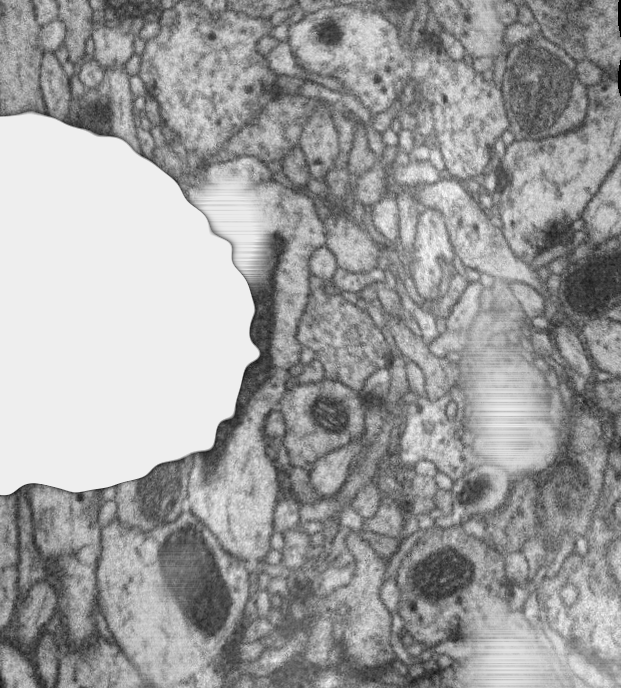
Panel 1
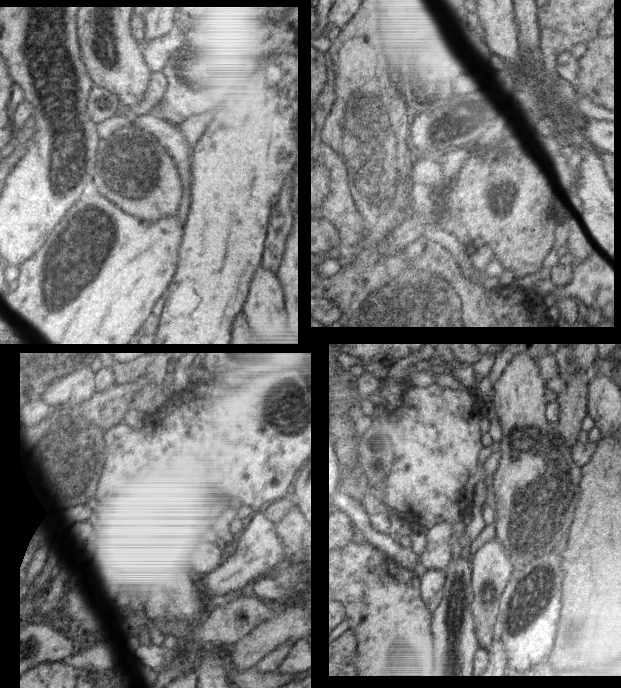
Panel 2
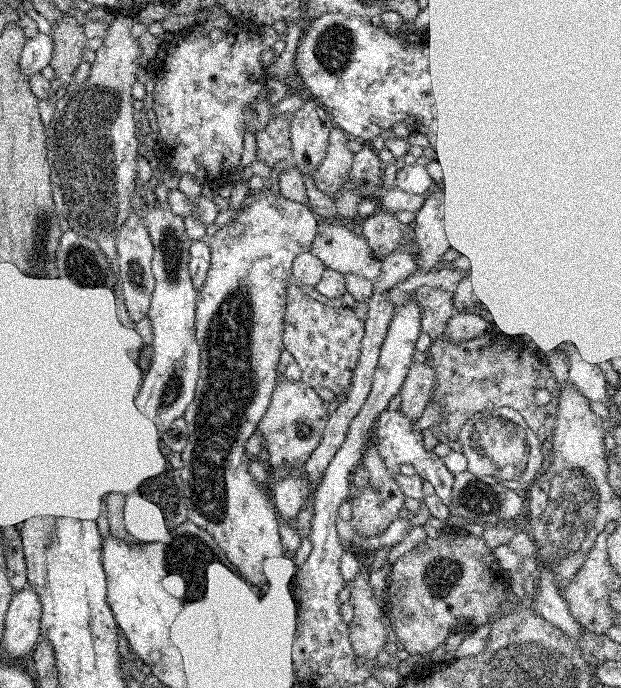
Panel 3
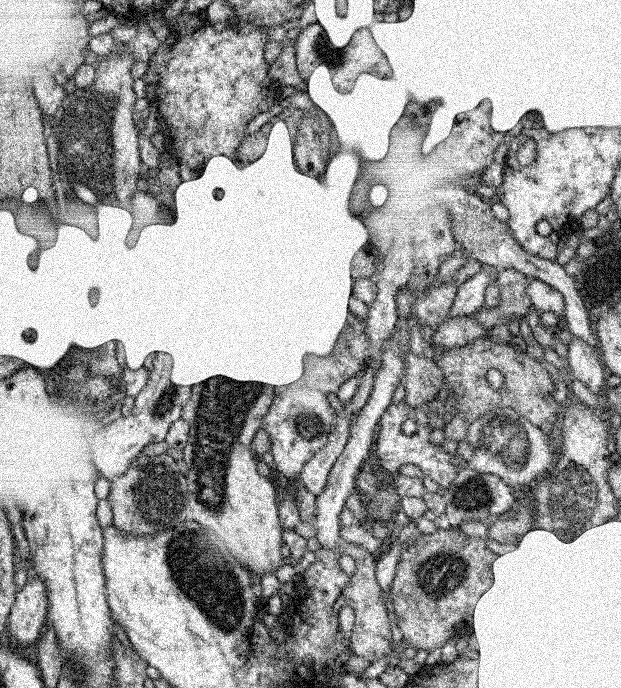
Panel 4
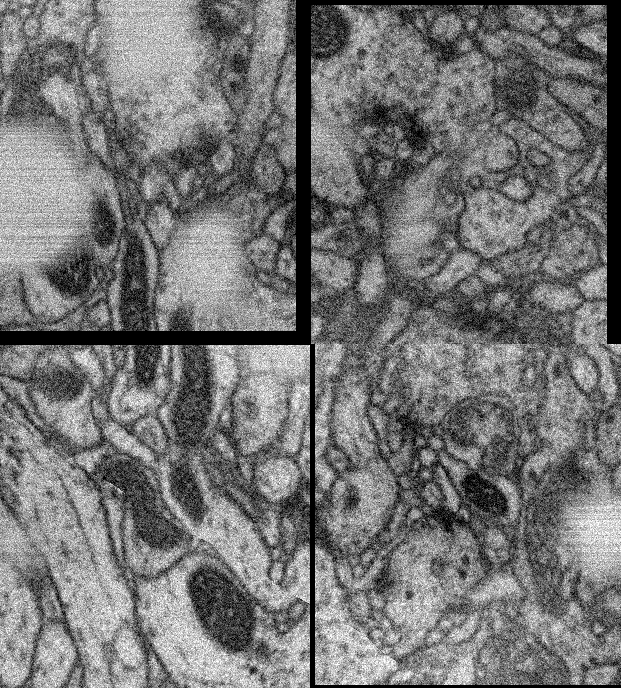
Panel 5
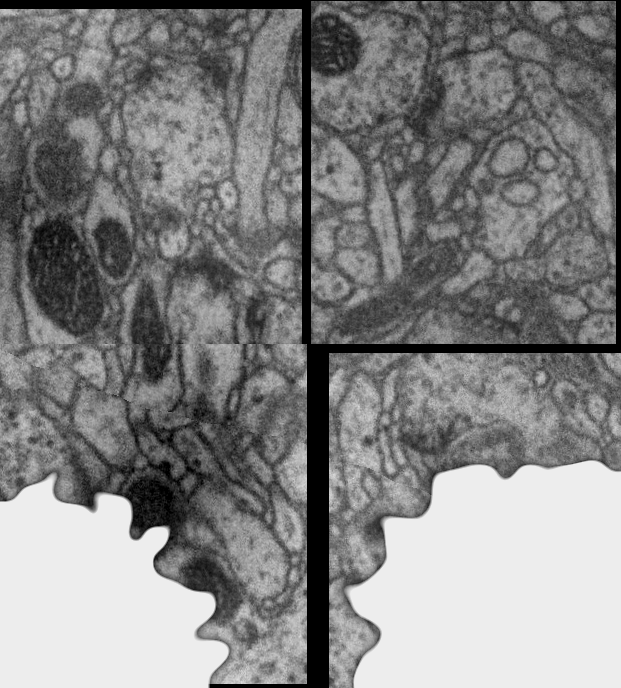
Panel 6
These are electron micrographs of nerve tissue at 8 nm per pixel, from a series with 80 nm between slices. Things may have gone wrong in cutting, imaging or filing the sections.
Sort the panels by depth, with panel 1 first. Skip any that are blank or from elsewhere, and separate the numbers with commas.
1, 4, 3, 2, 5, 6

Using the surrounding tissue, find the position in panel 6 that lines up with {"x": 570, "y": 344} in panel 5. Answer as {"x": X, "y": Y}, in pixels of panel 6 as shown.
{"x": 580, "y": 370}

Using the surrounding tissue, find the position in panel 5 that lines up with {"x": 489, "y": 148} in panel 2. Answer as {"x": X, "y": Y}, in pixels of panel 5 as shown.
{"x": 452, "y": 515}

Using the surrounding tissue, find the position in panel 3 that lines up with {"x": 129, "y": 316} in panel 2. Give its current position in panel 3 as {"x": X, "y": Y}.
{"x": 151, "y": 643}

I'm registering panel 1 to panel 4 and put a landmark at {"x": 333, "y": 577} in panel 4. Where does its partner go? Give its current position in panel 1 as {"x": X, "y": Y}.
{"x": 329, "y": 576}

